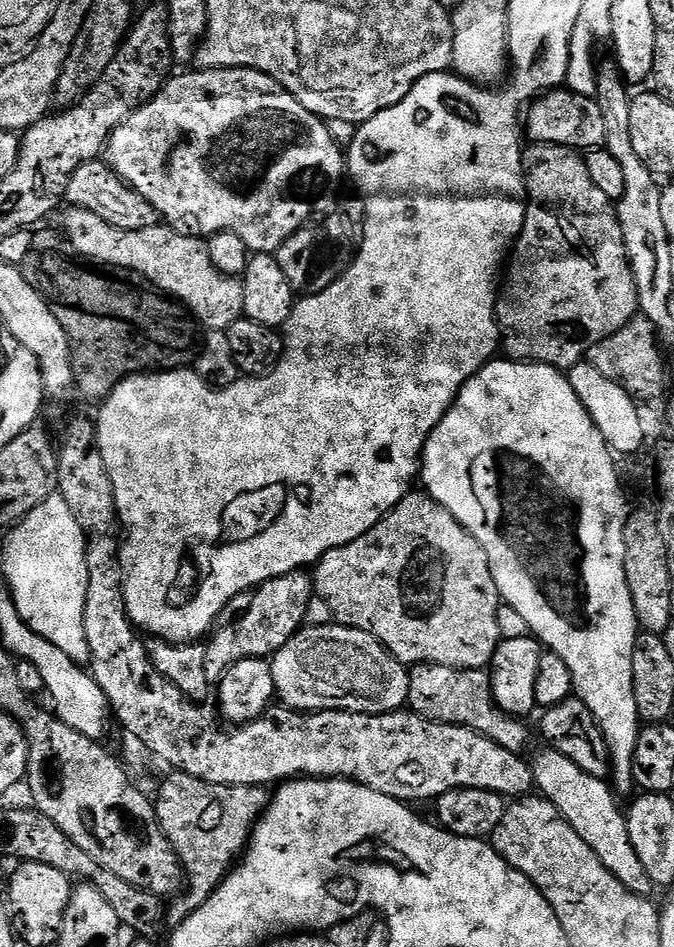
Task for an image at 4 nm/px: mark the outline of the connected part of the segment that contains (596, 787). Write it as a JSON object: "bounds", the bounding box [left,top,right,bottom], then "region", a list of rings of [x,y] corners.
{"bounds":[530,746,653,894],"region":[[[551,746],[545,749],[545,752],[538,753],[530,760],[532,778],[539,795],[564,815],[566,822],[570,822],[572,829],[588,843],[594,854],[598,854],[600,861],[614,873],[618,882],[622,882],[622,886],[637,894],[653,891],[652,879],[644,872],[642,862],[630,842],[625,813],[616,809],[617,797],[613,789],[598,777],[586,774],[575,762],[566,758],[566,754],[557,752]]]}

